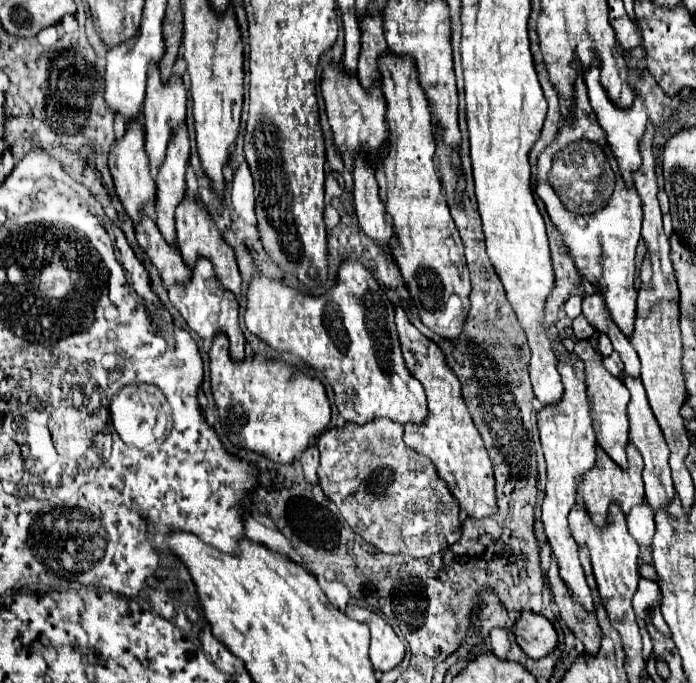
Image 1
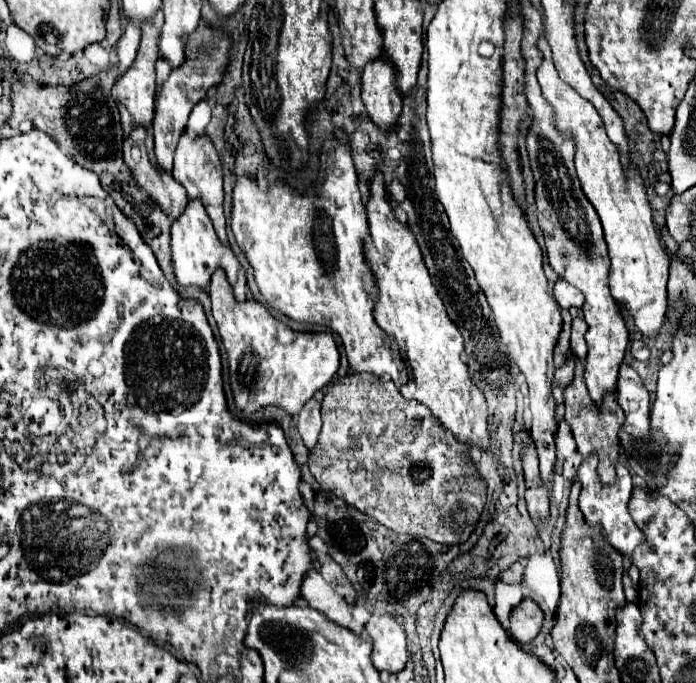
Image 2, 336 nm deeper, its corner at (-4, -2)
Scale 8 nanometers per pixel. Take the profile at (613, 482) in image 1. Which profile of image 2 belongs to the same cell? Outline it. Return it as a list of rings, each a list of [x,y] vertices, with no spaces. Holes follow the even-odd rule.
[[[577,360],[577,370],[575,370],[573,382],[565,388],[565,422],[573,430],[573,438],[577,442],[579,454],[583,458],[589,458],[593,454],[599,458],[599,466],[597,466],[599,480],[603,484],[613,484],[615,482],[615,464],[619,460],[619,446],[621,446],[617,434],[625,422],[625,416],[623,416],[623,410],[617,404],[615,396],[611,396],[611,394],[605,398],[603,410],[599,410],[595,406],[595,402],[591,400],[591,396],[585,388],[585,382],[583,382],[583,362],[581,360]]]

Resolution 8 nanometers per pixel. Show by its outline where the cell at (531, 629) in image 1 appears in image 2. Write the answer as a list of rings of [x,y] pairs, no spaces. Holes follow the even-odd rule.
[[[525,598],[517,608],[513,608],[509,620],[511,620],[509,630],[511,630],[513,638],[519,644],[529,644],[529,642],[533,642],[537,638],[537,634],[541,630],[543,612],[533,600]]]

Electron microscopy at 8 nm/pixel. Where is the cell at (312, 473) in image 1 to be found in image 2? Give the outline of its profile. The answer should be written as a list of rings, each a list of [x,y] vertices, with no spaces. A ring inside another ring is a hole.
[[[313,398],[311,402],[307,402],[307,406],[303,406],[303,410],[299,412],[299,420],[297,420],[297,430],[303,438],[303,444],[307,446],[307,450],[313,450],[319,434],[321,434],[321,416],[319,416],[319,408],[321,404]]]

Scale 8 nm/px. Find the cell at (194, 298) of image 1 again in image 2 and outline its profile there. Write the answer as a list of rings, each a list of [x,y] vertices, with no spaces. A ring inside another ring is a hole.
[[[189,200],[187,210],[181,214],[179,222],[171,224],[171,266],[175,272],[177,282],[183,288],[195,286],[195,288],[207,288],[209,280],[215,270],[223,270],[227,274],[227,280],[235,292],[237,302],[247,300],[247,282],[245,282],[245,272],[237,258],[233,256],[231,248],[223,246],[213,230],[213,224],[199,200]]]

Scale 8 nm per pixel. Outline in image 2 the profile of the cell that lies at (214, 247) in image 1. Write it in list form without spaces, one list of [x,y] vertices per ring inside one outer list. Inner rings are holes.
[[[187,134],[181,136],[177,150],[175,150],[175,166],[173,166],[173,178],[187,190],[189,198],[199,198],[215,226],[215,232],[219,240],[227,246],[227,234],[225,234],[225,214],[223,214],[223,176],[221,176],[221,162],[217,158],[215,146],[207,136],[201,138],[189,138]]]

